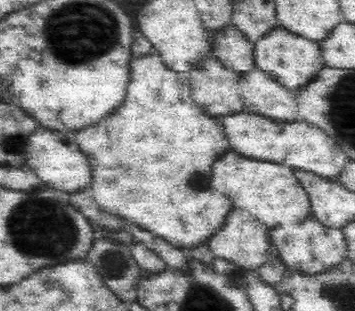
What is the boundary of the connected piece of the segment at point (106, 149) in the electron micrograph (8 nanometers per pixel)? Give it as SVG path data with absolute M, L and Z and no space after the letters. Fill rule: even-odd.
M159 54L134 58L131 73L132 79L130 79L126 101L122 101L122 105L114 109L114 113L102 117L102 121L96 121L94 125L88 125L86 129L78 129L74 133L80 149L86 153L92 167L92 181L90 181L92 195L106 211L136 221L136 225L164 237L166 243L172 247L179 249L196 247L199 243L208 242L218 229L226 225L226 217L232 211L232 203L230 199L224 199L222 193L214 193L210 189L194 191L190 181L192 179L190 167L210 167L226 151L230 151L226 149L230 145L220 129L218 119L208 117L192 101L190 89L184 83L186 73L178 73L166 67ZM188 147L190 151L194 151L192 155L186 153Z

